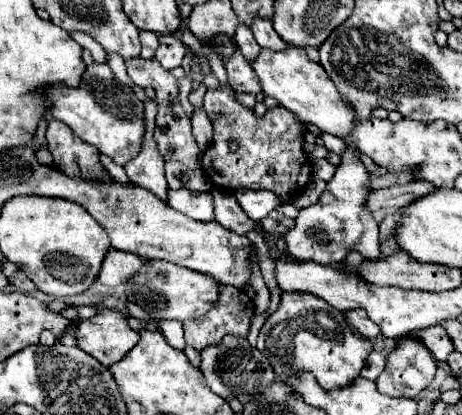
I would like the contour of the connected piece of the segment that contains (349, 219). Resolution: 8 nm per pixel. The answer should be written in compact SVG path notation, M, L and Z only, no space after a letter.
M345 142L345 152L341 154L341 164L335 170L335 176L327 182L327 190L321 194L315 206L301 208L293 228L283 234L287 252L301 260L315 260L323 266L339 268L349 252L363 254L365 260L379 256L379 228L367 208L369 172L361 162L361 152L355 144Z

